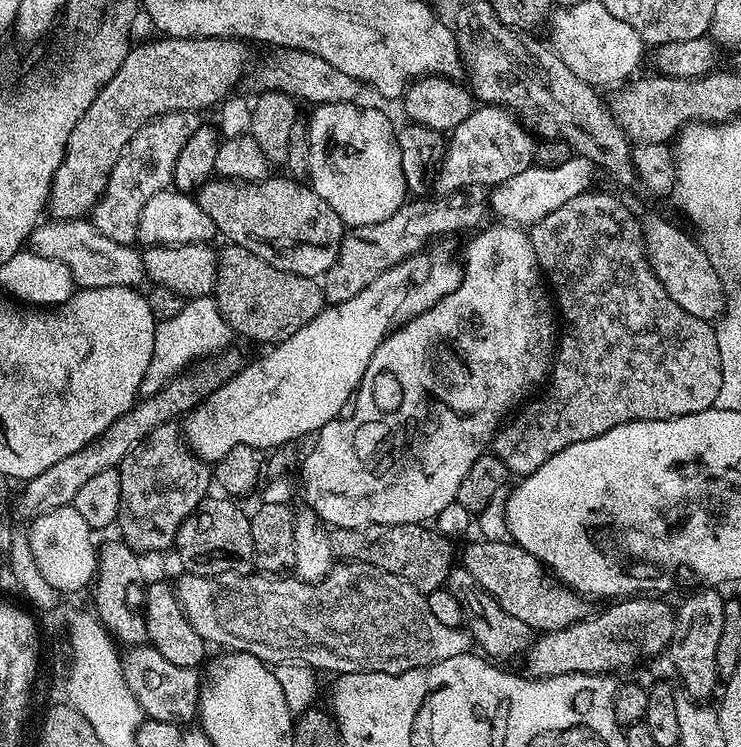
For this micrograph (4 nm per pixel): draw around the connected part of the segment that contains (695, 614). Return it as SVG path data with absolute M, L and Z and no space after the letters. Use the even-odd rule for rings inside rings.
M705 586L693 591L684 601L680 608L675 609L676 629L670 645L670 657L680 680L684 683L683 691L693 700L701 702L709 699L708 695L718 688L716 675L716 663L718 662L718 642L722 635L722 618L724 617L725 597L719 596L717 589Z

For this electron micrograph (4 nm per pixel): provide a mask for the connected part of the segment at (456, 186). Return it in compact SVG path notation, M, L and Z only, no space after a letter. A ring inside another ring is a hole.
M480 104L473 107L470 118L459 124L450 134L444 159L434 176L436 192L447 194L470 186L491 189L497 184L522 174L522 170L533 167L537 141L533 133L524 126L515 112L499 104Z

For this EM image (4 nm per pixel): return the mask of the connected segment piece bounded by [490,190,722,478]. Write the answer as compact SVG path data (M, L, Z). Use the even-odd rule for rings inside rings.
M589 190L578 194L578 198L570 198L566 206L558 206L554 214L546 214L546 218L542 218L530 228L534 254L540 263L543 279L554 297L554 304L558 309L559 319L562 321L562 331L558 336L558 347L550 379L543 389L544 396L537 395L531 402L525 403L515 413L517 416L512 421L509 419L492 437L491 451L516 478L529 476L531 472L538 470L538 466L542 466L542 462L550 462L554 454L578 442L598 438L606 434L606 430L614 430L614 426L622 426L626 422L635 420L669 420L675 416L698 414L702 410L713 407L718 398L718 390L722 390L722 357L718 355L718 338L715 327L707 320L694 318L694 314L686 314L686 310L682 310L682 306L678 306L678 302L674 302L674 298L666 294L666 286L662 286L662 282L658 280L648 261L648 248L644 244L644 230L638 216L636 220L635 214L618 197L611 196L608 192L596 191Z

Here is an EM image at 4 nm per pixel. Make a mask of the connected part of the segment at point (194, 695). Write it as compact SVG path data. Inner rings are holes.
M151 646L129 647L123 653L121 668L126 684L147 719L181 726L188 726L191 720L193 723L197 719L202 691L202 676L197 669L174 666L174 662L166 662L166 658L162 658L162 654L158 654L158 650Z

